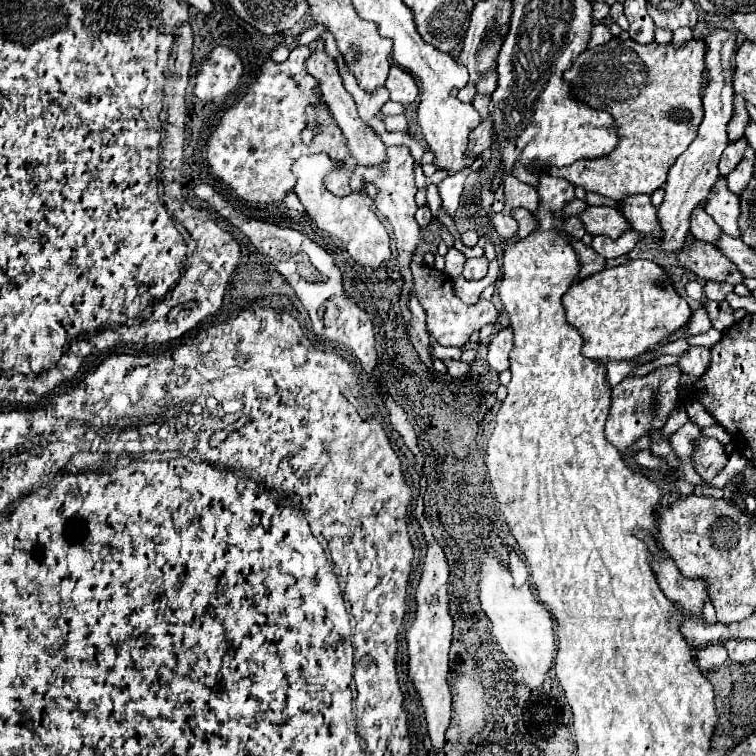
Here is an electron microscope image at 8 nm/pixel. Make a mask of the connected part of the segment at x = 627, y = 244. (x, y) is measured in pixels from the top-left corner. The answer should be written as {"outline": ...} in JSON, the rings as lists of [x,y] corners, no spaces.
{"outline":[[[627,229],[625,233],[621,233],[617,239],[611,237],[593,237],[591,247],[605,259],[613,259],[613,257],[621,257],[625,253],[629,253],[637,243],[637,231]]]}

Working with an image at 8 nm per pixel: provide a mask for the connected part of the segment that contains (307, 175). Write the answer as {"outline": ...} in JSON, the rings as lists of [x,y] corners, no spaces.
{"outline":[[[325,153],[323,155],[299,157],[293,165],[293,173],[299,177],[295,193],[297,193],[299,201],[305,205],[307,215],[317,223],[319,229],[341,239],[345,243],[345,249],[349,251],[349,255],[359,265],[369,267],[369,269],[379,269],[383,263],[387,263],[385,259],[391,257],[389,235],[387,235],[383,223],[377,219],[377,215],[371,213],[373,201],[369,197],[365,197],[363,193],[351,193],[347,197],[335,197],[333,193],[329,193],[323,187],[323,177],[327,173],[335,171],[337,167],[339,167],[339,163],[331,161]]]}

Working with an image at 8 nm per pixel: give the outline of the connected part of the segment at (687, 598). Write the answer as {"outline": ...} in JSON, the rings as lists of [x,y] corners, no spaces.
{"outline":[[[669,557],[653,559],[649,565],[651,565],[653,573],[657,575],[659,587],[667,595],[669,601],[673,601],[677,607],[681,607],[689,613],[701,615],[703,603],[709,597],[705,579],[687,579],[687,577],[683,577]]]}

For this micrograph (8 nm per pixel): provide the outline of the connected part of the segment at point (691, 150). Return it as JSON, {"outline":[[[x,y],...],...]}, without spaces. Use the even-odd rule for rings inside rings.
{"outline":[[[717,29],[705,39],[705,43],[707,43],[705,65],[709,69],[709,83],[707,83],[705,95],[703,95],[705,117],[699,125],[695,141],[681,153],[681,157],[677,157],[677,163],[671,167],[667,183],[665,183],[665,199],[657,209],[657,221],[659,221],[661,233],[663,233],[659,239],[659,247],[667,253],[683,247],[685,235],[689,231],[689,215],[691,215],[693,207],[697,203],[705,201],[713,183],[719,177],[717,161],[729,143],[725,127],[727,127],[729,117],[733,115],[733,69],[731,69],[731,63],[733,63],[733,55],[735,55],[735,37],[737,35],[733,31]]]}

